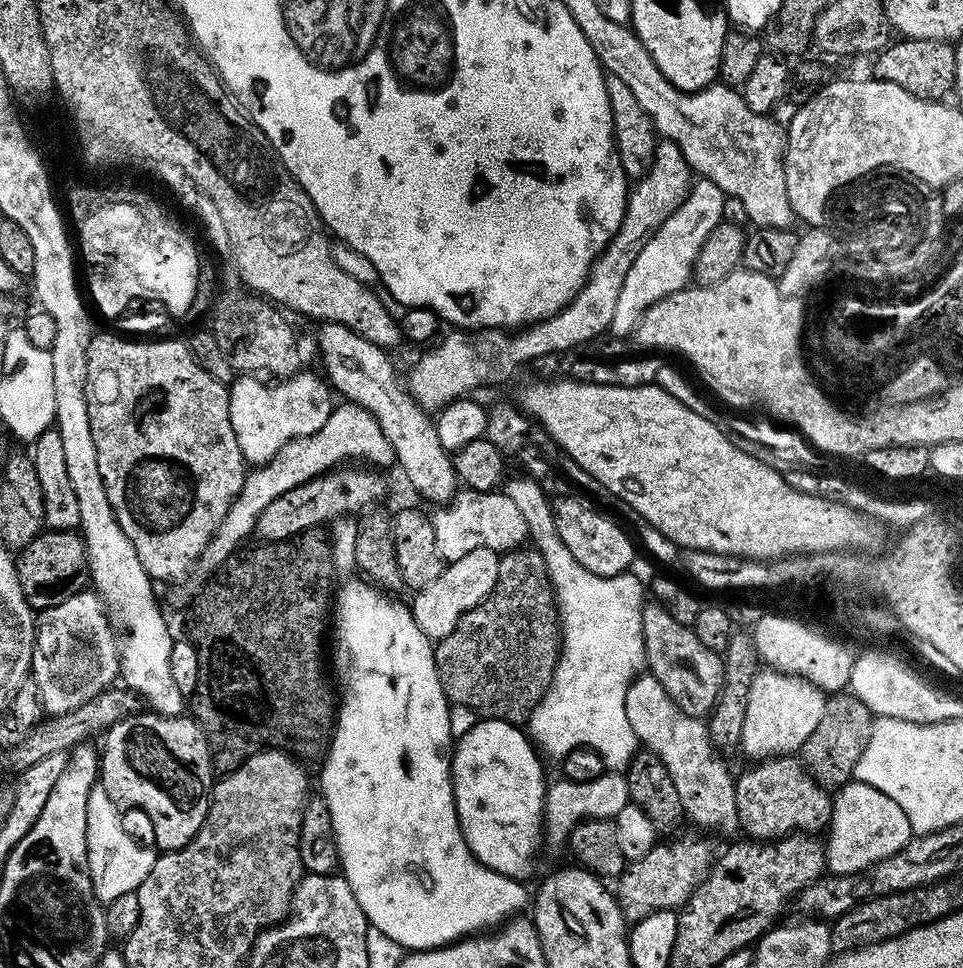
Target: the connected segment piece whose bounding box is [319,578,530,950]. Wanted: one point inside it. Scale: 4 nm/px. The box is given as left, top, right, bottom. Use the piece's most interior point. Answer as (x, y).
(387, 778)

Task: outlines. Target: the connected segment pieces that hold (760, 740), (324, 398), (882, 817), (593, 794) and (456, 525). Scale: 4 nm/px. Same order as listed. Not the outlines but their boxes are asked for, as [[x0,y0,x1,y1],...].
[[739,670,825,762],[229,370,334,466],[827,778,914,876],[542,770,630,846],[446,490,529,561]]

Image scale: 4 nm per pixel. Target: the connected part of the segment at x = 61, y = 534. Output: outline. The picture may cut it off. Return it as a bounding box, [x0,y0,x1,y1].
[14,531,88,610]

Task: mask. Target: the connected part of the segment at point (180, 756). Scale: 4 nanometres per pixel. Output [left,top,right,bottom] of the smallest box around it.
[99,714,214,852]

